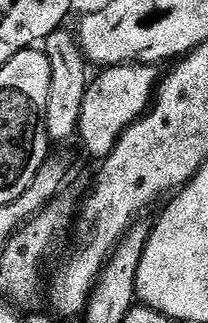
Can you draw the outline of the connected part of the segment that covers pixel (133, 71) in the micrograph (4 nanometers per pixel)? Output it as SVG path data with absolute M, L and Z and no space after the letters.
M127 63L125 65L111 65L103 68L102 73L91 80L90 86L86 88L84 103L80 107L80 121L78 123L77 140L82 140L82 149L90 157L105 159L116 147L120 135L133 121L139 121L148 112L154 94L160 80L159 70L153 65L139 65L137 63Z

